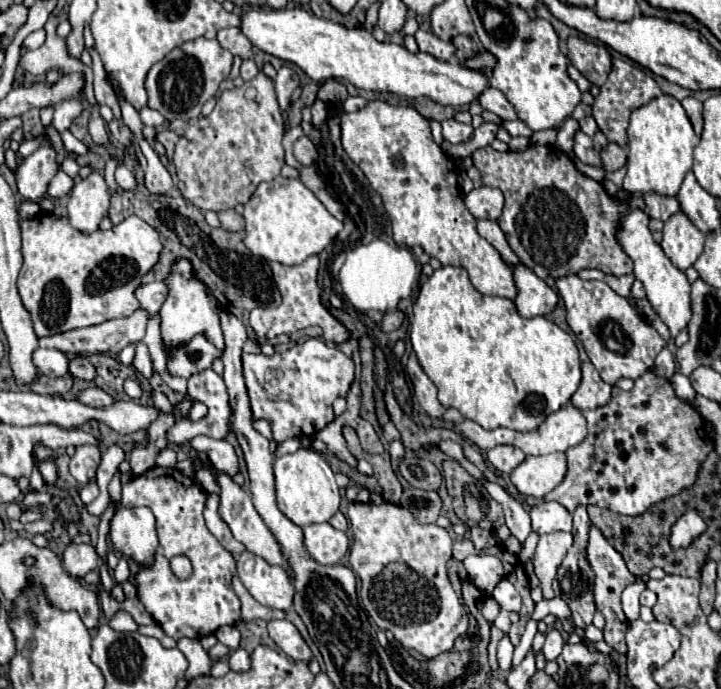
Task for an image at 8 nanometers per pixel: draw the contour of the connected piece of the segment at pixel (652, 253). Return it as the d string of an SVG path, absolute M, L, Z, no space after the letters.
M631 209L629 215L623 219L623 229L617 233L619 243L623 245L625 253L633 259L635 263L635 277L643 283L647 299L655 313L661 317L661 321L669 327L671 337L677 337L683 329L687 329L687 323L691 321L691 301L689 301L689 283L683 271L671 265L671 261L665 257L663 249L653 241L651 231L647 227L649 217L639 211Z

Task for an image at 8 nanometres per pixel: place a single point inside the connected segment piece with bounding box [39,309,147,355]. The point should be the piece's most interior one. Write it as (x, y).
(113, 336)

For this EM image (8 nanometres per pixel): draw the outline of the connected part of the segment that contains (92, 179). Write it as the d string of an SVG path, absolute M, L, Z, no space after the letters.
M97 171L75 183L67 203L71 225L83 233L97 231L99 221L107 215L109 197L111 193L105 185L105 179Z

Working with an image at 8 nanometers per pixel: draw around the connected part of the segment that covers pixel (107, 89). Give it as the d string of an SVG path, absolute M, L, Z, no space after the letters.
M87 49L93 57L93 89L95 89L95 99L99 105L109 105L113 109L113 115L115 119L121 119L121 109L119 109L119 103L111 91L111 85L105 81L105 69L103 69L103 63L99 59L99 55L93 51L93 49Z

